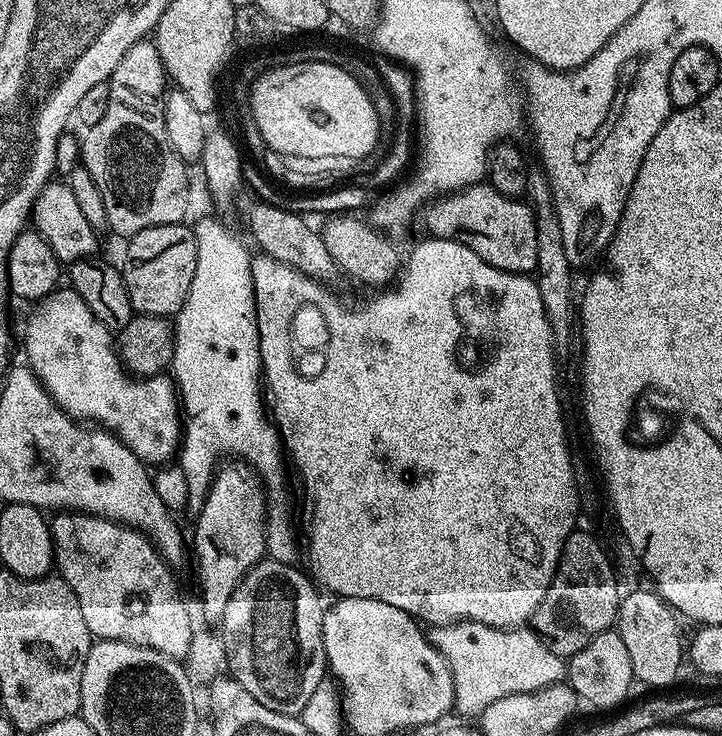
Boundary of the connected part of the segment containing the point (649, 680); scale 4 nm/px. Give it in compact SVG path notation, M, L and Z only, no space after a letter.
M651 587L636 588L633 592L625 591L623 593L614 630L626 646L632 678L637 685L645 684L646 687L652 688L648 690L668 690L675 685L672 683L680 676L680 663L685 663L686 660L686 640L685 637L684 640L680 637L679 622L681 623L677 613Z

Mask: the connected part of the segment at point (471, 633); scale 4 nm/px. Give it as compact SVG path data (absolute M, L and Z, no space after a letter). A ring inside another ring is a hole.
M462 620L459 624L441 624L430 632L432 645L441 652L450 666L450 674L454 678L456 691L455 711L464 716L479 717L481 712L490 706L490 702L498 702L498 698L506 698L510 694L526 694L534 690L542 690L551 684L559 684L566 676L565 657L554 654L535 636L531 627L495 628L482 622Z

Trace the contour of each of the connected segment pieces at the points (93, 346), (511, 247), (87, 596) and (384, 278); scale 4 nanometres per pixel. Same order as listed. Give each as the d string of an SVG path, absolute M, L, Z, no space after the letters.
M61 287L44 297L33 308L36 309L24 328L24 352L28 355L26 364L47 392L56 399L56 405L81 422L91 422L114 433L145 464L167 465L177 455L182 439L180 397L171 375L143 378L131 375L121 363L113 332L102 326L102 322L98 322L94 314L90 314L90 306L86 306L86 302L82 302L82 298L71 287Z
M490 183L471 184L469 188L458 188L435 197L425 203L423 216L429 237L470 246L482 262L490 262L490 266L498 266L498 270L525 274L537 271L538 230L533 205L520 198L498 194Z
M60 510L51 517L52 550L54 564L61 580L67 582L82 606L82 619L96 640L121 640L134 646L146 646L183 661L190 650L191 626L194 616L188 613L188 604L180 597L180 588L172 577L173 569L160 556L160 551L143 532L107 520L102 516L89 516L82 512Z
M332 214L324 221L324 228L319 229L320 237L326 242L326 250L330 250L330 258L334 258L337 269L341 273L345 272L348 276L353 276L356 280L361 280L364 284L380 284L376 286L388 286L395 281L396 277L400 274L402 267L402 252L395 248L390 241L389 237L385 235L381 229L368 224L364 220L359 220L359 215L356 214Z

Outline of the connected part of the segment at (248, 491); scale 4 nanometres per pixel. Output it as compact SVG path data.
M241 460L225 461L212 479L204 504L197 513L194 532L196 570L202 590L202 615L207 621L223 619L226 604L245 573L263 559L267 553L268 498L260 477L247 463Z

